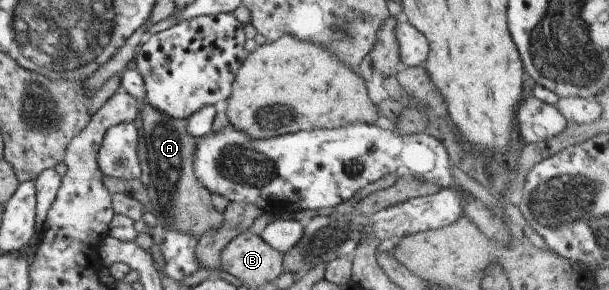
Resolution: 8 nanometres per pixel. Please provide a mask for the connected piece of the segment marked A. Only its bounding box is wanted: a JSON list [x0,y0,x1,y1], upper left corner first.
[138,101,226,239]

